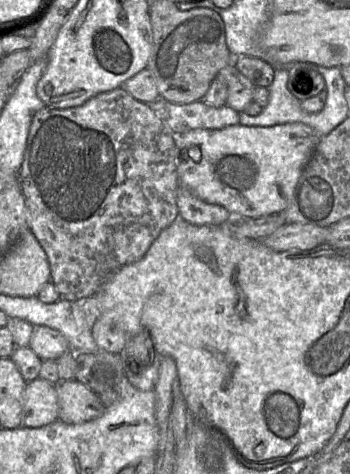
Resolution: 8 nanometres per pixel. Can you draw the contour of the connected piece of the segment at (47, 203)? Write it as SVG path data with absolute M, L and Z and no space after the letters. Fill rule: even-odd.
M123 88L99 93L78 106L70 108L45 106L35 113L30 125L18 179L28 213L28 229L32 231L46 253L50 265L50 282L60 293L61 299L76 301L94 296L117 270L140 260L162 230L179 217L175 136L148 104L134 99Z

